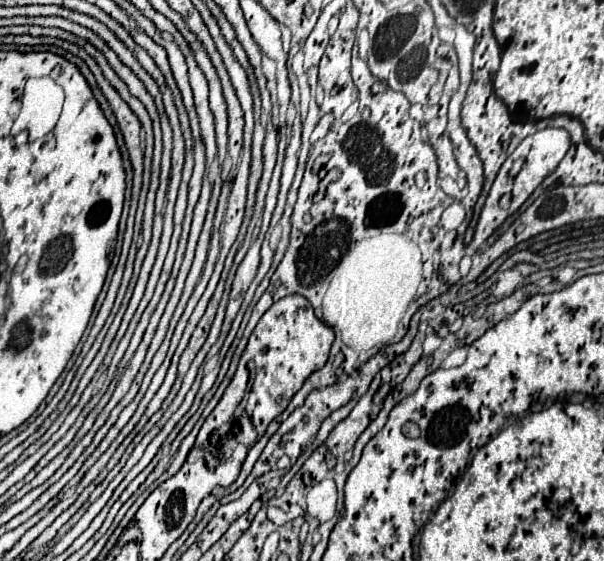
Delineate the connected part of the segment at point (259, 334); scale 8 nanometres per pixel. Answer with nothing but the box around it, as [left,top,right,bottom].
[203,295,335,437]

